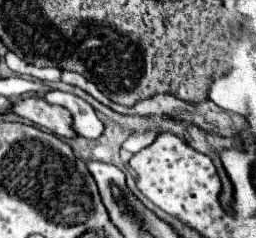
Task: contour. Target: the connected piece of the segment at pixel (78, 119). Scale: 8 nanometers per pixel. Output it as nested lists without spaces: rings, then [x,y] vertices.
[[[47,91],[41,95],[47,103],[51,105],[61,105],[71,113],[71,127],[75,129],[77,135],[87,137],[87,139],[97,139],[103,133],[103,125],[97,117],[97,113],[91,109],[89,103],[79,99],[73,93],[61,93],[61,91]]]

